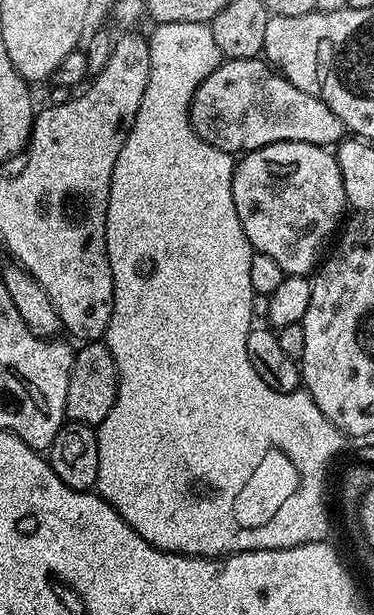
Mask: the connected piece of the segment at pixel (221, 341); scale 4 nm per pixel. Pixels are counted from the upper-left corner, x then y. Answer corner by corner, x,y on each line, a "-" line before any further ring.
170,22
156,24
152,36
147,37
150,46
150,82
146,94
142,94
142,106
122,150
118,162
114,162
114,174
110,182
110,202
106,210
106,250
110,270
114,278
114,310
110,314
108,328
102,337
110,354
116,359
118,390
116,401
106,418
96,428
98,438
98,478
95,491
130,527
142,534
146,542
164,552
177,552
183,556
233,556
236,552
250,550
278,550
293,548
299,544
319,544
328,537
328,508
324,505
324,475
332,459
340,452
346,441
345,433
335,428
318,410
314,398
307,391
275,392
258,378
258,370
250,362
246,350
246,338
254,326
252,300
254,293
250,286
250,262
254,255
252,243
242,230
238,210
234,206
232,174
233,153
224,152
206,142
192,128
190,113
192,95
198,86
220,63
222,55
215,44
214,34
208,24
194,22

